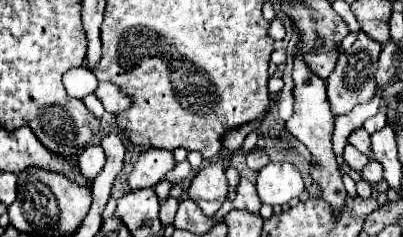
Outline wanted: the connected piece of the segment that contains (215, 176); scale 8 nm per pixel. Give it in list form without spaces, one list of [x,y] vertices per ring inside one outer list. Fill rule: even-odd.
[[[222,161],[200,169],[188,189],[190,199],[194,199],[194,203],[208,217],[212,217],[222,207],[222,203],[226,201],[226,193],[228,193],[228,183],[224,177]]]

